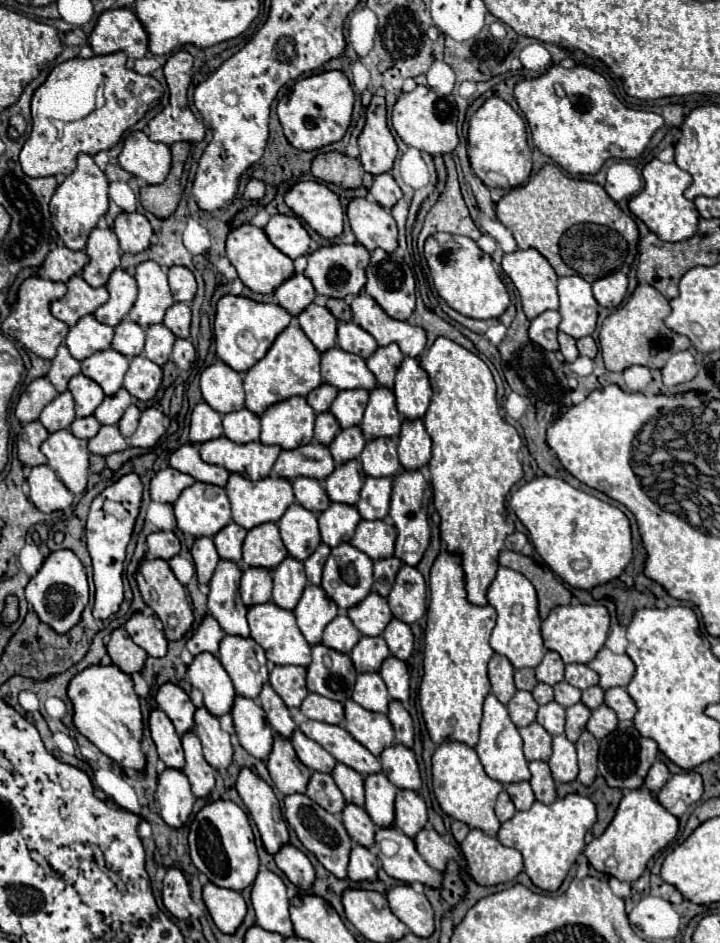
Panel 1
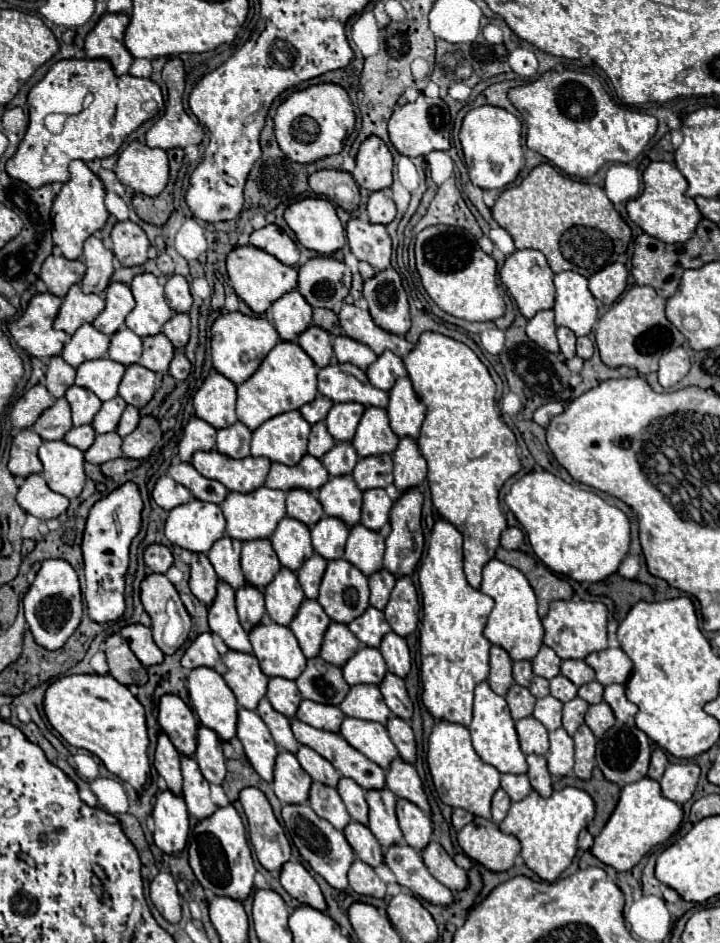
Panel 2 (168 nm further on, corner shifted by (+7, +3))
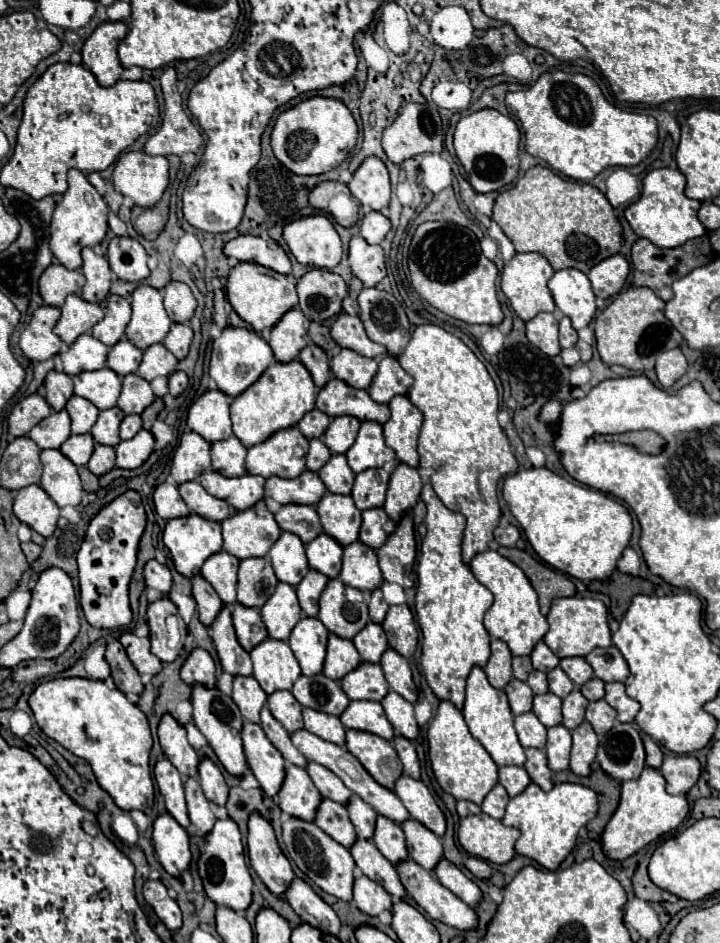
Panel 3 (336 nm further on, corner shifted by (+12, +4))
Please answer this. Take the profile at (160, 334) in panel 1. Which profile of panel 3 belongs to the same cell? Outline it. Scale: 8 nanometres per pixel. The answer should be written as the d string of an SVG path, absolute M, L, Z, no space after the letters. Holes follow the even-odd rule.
M158 343L156 347L148 347L148 351L144 351L144 359L140 363L138 375L146 381L152 381L156 377L168 377L170 373L176 371L178 359L162 345Z

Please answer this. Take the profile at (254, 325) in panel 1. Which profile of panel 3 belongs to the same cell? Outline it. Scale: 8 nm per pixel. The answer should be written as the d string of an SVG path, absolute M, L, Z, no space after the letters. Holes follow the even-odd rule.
M226 327L220 339L214 339L214 349L210 357L210 377L214 379L222 393L226 393L230 399L236 399L250 385L254 385L258 377L274 363L276 359L272 355L270 345L258 333L238 327Z

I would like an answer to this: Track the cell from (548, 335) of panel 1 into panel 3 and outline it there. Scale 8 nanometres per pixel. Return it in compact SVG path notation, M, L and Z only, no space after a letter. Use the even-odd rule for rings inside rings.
M538 313L526 323L528 339L546 355L554 357L560 353L558 345L558 321L552 313Z

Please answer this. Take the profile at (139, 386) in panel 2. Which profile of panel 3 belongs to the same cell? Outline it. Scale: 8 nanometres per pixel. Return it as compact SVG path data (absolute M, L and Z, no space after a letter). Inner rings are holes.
M136 373L126 375L122 379L122 393L118 399L118 407L126 413L126 415L140 415L148 405L152 405L154 401L154 393L150 389L150 383L140 379Z

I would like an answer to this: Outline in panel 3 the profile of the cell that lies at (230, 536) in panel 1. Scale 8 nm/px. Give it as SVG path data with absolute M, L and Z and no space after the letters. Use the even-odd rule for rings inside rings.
M220 551L204 563L200 569L200 575L214 587L218 597L224 605L236 603L236 573L238 573L240 561L234 555L228 555L226 551Z

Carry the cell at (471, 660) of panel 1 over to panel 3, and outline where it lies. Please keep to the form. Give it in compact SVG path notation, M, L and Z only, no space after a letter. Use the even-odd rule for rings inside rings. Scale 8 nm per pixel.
M430 483L422 487L426 503L424 524L427 533L420 546L416 565L417 586L415 611L422 629L422 671L428 685L440 699L452 701L458 709L464 703L466 677L474 665L484 667L490 657L490 635L482 625L484 613L494 601L494 595L476 581L470 567L462 561L460 541L466 527L466 517L454 513L436 497Z

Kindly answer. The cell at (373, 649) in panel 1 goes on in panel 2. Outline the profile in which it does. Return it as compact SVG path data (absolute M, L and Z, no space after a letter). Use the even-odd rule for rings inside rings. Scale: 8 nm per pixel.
M361 646L345 664L343 678L353 684L379 684L387 672L385 660L377 648Z

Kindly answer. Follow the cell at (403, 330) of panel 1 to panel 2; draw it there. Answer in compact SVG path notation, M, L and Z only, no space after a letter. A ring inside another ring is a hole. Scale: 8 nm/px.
M343 304L339 310L341 328L351 338L367 344L375 354L381 354L385 350L391 350L397 356L407 356L415 344L405 340L405 336L393 334L381 326L377 326L369 314L369 310L361 310L355 304Z

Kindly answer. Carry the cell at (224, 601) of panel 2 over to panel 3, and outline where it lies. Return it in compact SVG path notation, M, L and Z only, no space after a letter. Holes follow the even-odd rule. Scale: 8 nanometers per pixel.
M224 607L220 615L216 617L216 623L212 623L212 641L216 645L220 665L230 675L252 675L252 661L250 655L240 647L234 627L232 627L232 615Z

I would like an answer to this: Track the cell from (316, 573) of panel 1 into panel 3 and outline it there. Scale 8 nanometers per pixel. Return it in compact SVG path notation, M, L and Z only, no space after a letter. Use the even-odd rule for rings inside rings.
M310 569L308 575L302 579L302 583L296 587L300 607L308 617L318 615L320 593L326 589L326 585L328 585L328 579L324 579L324 575L316 575L316 571Z

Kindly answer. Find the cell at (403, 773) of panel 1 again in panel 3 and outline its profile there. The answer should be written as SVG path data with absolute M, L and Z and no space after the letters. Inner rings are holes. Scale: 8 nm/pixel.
M402 775L396 781L394 793L402 799L402 803L410 811L412 819L420 821L424 827L428 827L440 839L444 837L444 833L446 833L446 817L440 811L434 797L430 795L428 787L422 781L416 781L412 777Z

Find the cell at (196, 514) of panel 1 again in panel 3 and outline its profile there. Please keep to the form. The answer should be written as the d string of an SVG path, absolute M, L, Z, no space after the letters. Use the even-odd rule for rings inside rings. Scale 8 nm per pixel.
M196 513L168 521L162 541L170 553L174 569L188 579L200 571L208 557L222 551L220 523L200 519Z

